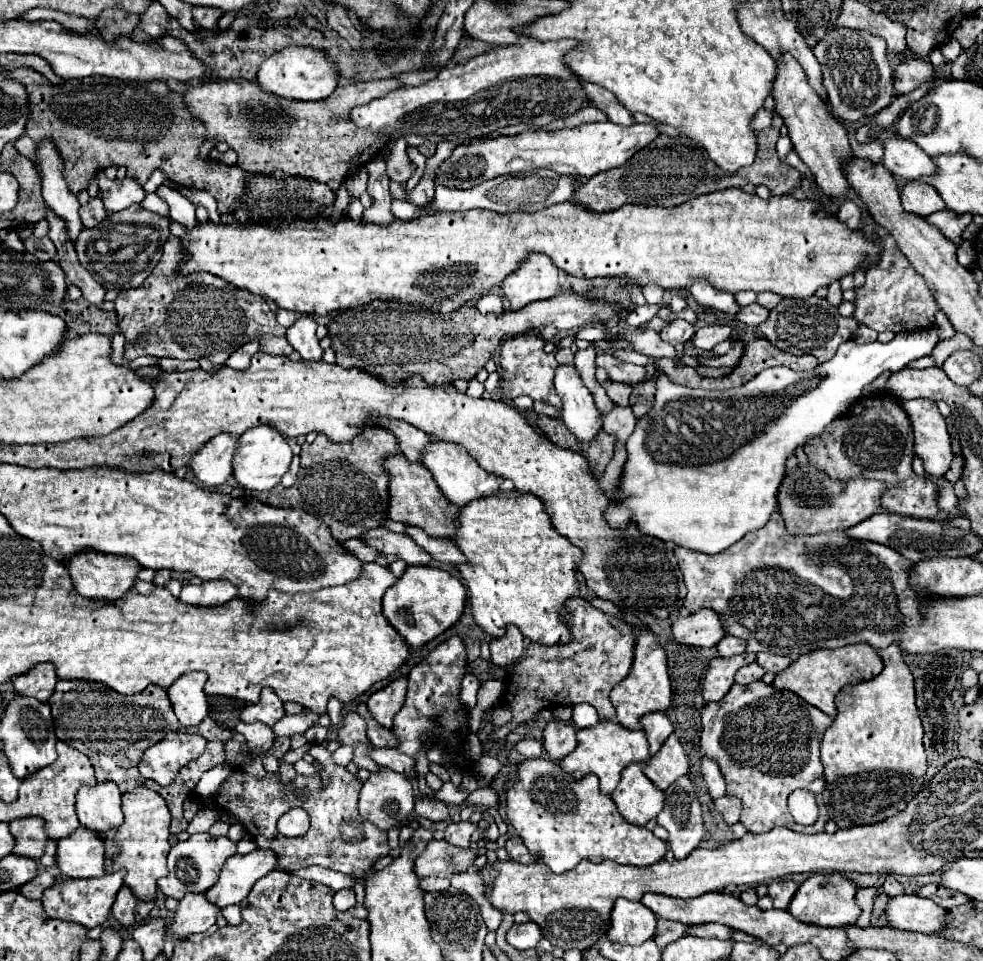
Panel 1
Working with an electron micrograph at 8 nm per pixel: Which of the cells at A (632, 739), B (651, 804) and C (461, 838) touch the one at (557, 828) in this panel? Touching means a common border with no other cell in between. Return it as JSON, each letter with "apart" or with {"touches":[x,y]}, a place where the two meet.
{"A":{"touches":[582,777]},"B":{"touches":[622,815]},"C":"apart"}

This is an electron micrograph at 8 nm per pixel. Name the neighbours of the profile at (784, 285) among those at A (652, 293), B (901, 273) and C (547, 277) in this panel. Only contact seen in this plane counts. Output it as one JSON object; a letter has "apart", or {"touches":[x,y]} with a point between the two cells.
{"A":{"touches":[655,285]},"B":{"touches":[878,252]},"C":{"touches":[528,256]}}

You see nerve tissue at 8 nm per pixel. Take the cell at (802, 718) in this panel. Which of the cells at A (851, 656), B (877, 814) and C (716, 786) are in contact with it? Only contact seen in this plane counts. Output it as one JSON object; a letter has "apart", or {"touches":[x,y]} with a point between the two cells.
{"A":{"touches":[803,699]},"B":{"touches":[823,771]},"C":{"touches":[720,771]}}

